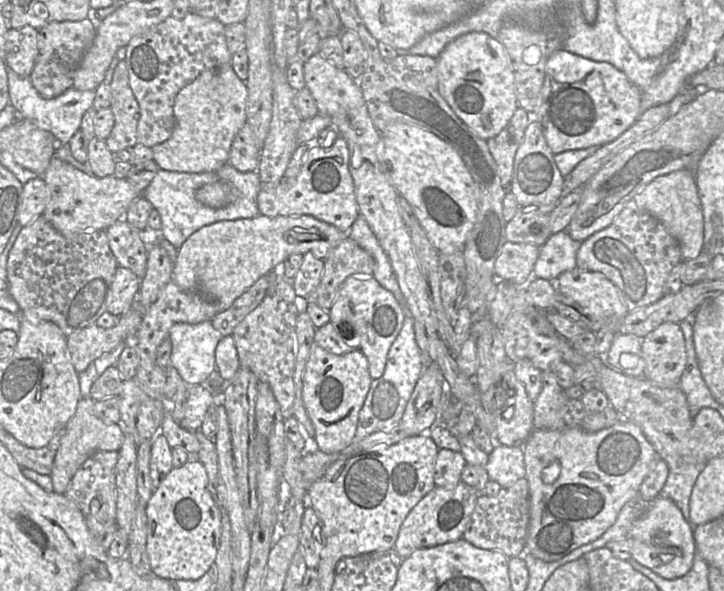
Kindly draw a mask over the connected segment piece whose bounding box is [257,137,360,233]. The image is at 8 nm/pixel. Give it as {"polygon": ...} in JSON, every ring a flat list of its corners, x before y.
{"polygon":[[340,137,329,149,310,145,294,183,262,184,257,196,257,206,264,216,312,216,349,233,360,212,349,173,349,150,346,141]]}

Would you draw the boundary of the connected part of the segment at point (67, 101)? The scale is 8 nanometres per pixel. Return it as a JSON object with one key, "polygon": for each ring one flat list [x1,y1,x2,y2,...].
{"polygon":[[8,66,7,76,10,103,16,108,18,115,51,132,60,144,69,143,80,129,83,115,93,106,95,90,79,91,71,87,55,98,46,99,36,90,29,77,18,75]]}

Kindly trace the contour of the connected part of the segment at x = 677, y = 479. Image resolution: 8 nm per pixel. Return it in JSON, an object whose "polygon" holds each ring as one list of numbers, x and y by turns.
{"polygon":[[706,464,696,465,683,473,670,472,659,496,671,499,689,520,689,500,693,486]]}

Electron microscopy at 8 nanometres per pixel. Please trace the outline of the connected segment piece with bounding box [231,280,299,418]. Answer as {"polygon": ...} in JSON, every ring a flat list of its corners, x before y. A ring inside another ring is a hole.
{"polygon":[[281,280,267,290,262,302,234,329,235,341,241,366,248,367,259,382,269,384,284,418,293,417,295,401,294,372,297,354,296,319,298,309,296,294,291,280]]}

